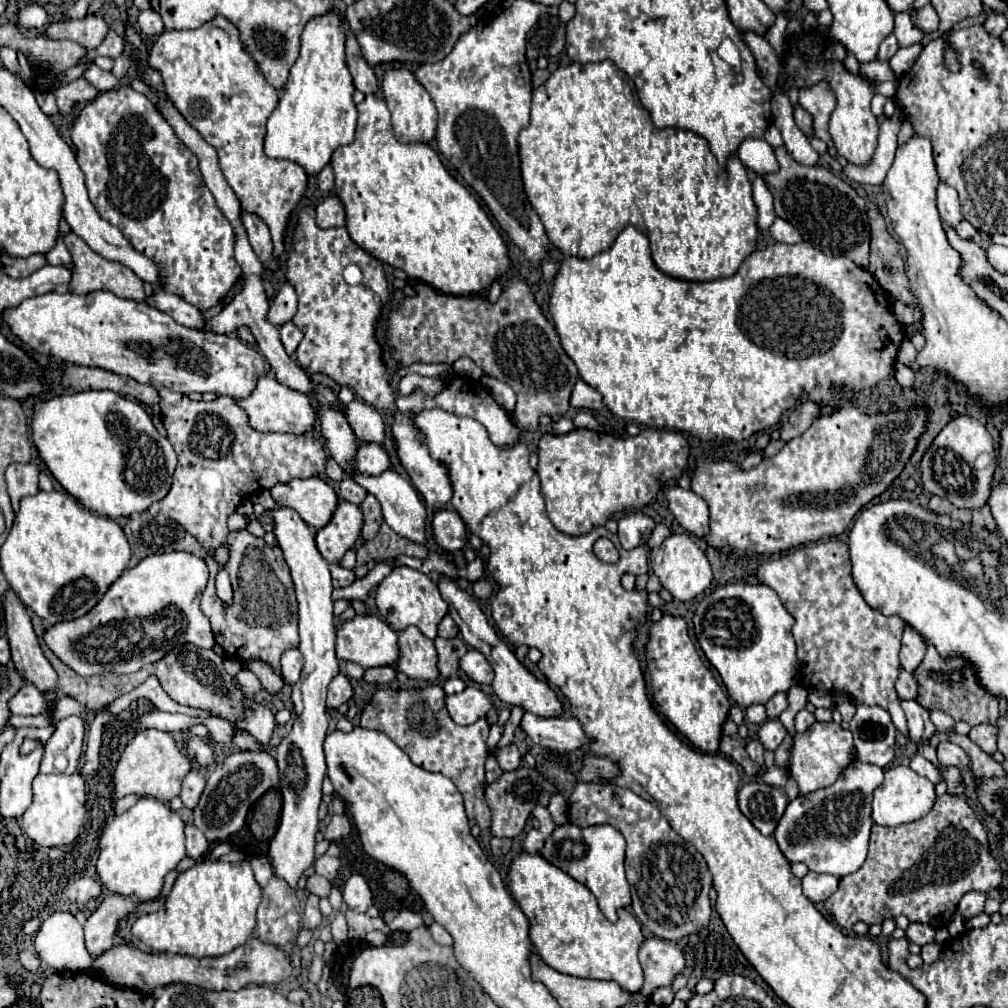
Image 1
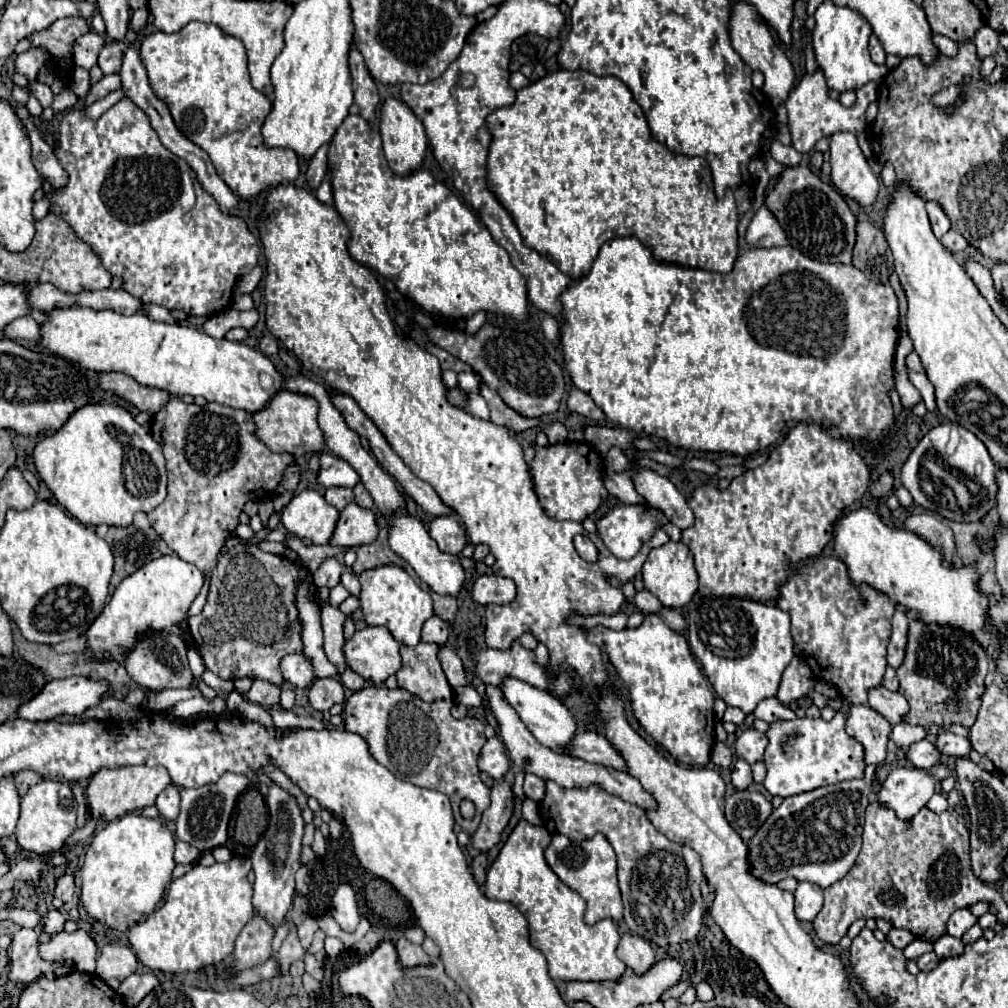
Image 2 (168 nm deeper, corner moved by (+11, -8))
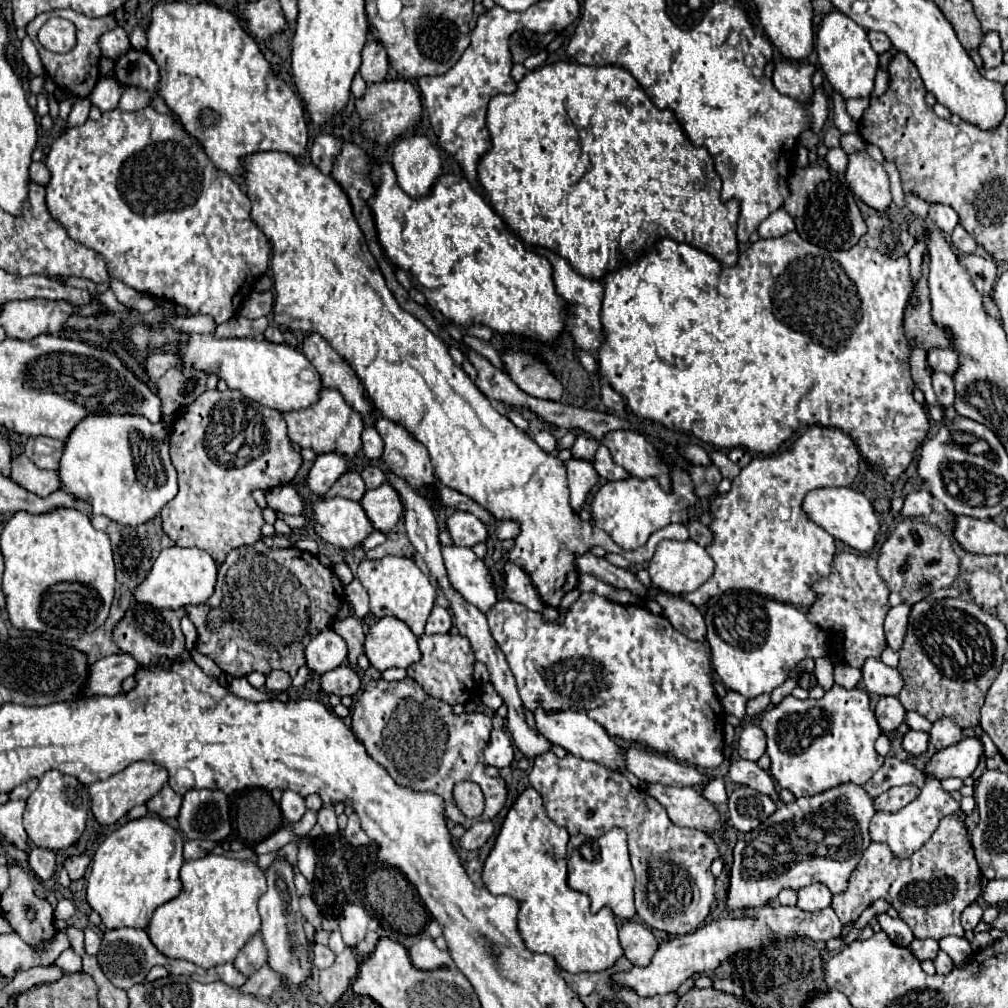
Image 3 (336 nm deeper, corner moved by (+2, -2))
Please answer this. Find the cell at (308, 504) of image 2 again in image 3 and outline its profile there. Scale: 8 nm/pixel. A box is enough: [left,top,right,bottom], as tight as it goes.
[309,496,373,550]

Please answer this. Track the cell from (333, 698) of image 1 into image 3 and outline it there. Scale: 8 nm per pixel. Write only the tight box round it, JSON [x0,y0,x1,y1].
[321,666,361,696]

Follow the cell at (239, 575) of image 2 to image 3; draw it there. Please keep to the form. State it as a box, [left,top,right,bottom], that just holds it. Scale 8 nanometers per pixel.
[185,540,345,676]

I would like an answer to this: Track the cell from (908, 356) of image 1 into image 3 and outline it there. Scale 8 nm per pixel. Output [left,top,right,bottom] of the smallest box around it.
[933,372,955,408]

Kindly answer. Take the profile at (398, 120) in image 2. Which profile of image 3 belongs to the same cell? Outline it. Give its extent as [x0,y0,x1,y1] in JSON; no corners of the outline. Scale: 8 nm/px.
[391,134,441,198]

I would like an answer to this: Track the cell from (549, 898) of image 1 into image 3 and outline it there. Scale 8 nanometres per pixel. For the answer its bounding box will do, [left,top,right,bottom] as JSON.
[483,788,623,974]

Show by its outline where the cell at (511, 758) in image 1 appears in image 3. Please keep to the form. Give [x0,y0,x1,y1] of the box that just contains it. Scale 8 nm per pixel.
[485,730,513,768]

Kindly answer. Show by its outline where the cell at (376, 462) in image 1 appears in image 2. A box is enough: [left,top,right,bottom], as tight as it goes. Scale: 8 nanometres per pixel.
[316,452,360,488]

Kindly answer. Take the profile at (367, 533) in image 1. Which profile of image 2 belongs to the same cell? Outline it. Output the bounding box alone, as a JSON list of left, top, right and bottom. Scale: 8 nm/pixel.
[354,482,374,508]

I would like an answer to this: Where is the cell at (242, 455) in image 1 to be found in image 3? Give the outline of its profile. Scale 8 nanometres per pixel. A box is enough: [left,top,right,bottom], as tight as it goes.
[159,390,301,564]

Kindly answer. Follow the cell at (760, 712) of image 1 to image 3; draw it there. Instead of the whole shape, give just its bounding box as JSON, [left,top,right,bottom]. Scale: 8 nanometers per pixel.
[721,692,747,718]

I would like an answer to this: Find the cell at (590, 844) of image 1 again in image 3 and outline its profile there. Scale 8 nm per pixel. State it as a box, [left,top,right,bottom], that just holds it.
[567,828,635,920]

